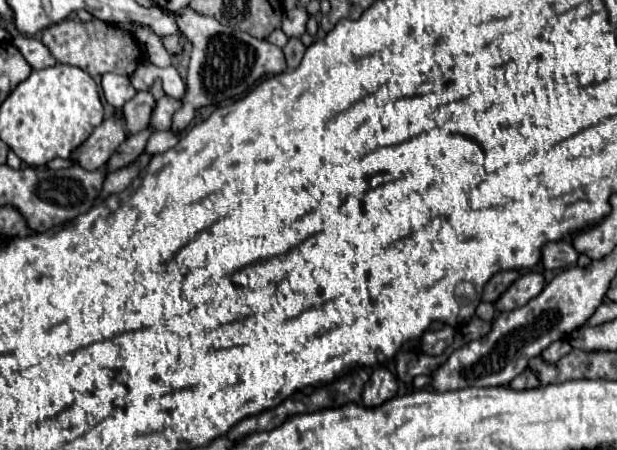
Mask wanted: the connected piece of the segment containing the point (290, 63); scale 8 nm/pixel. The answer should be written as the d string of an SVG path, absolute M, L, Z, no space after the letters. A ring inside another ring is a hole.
M289 38L287 46L283 48L283 54L285 54L285 60L287 60L287 70L293 70L299 66L303 54L305 54L305 46L301 44L299 38Z

